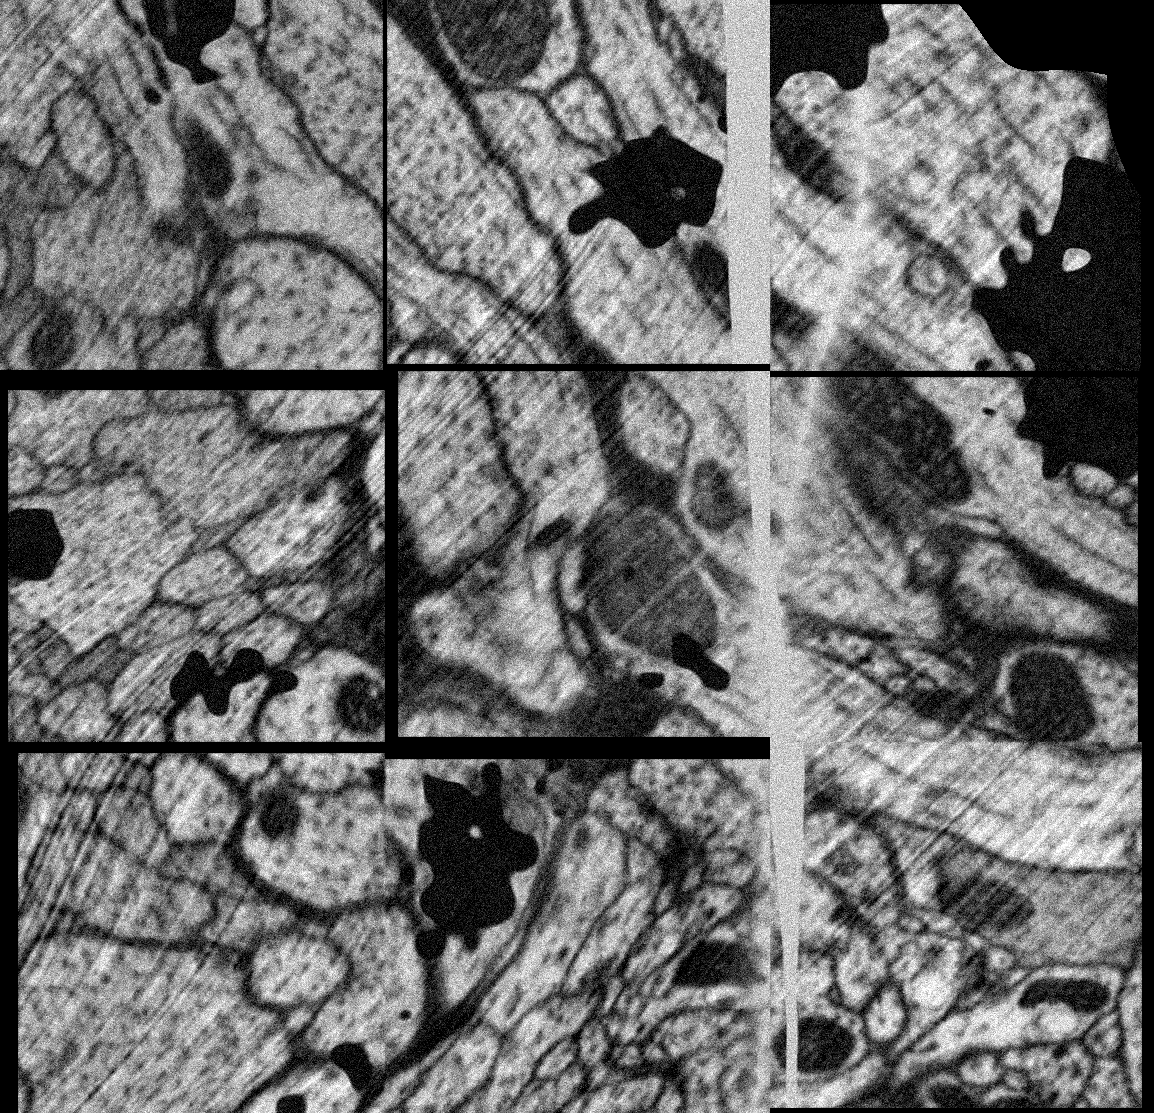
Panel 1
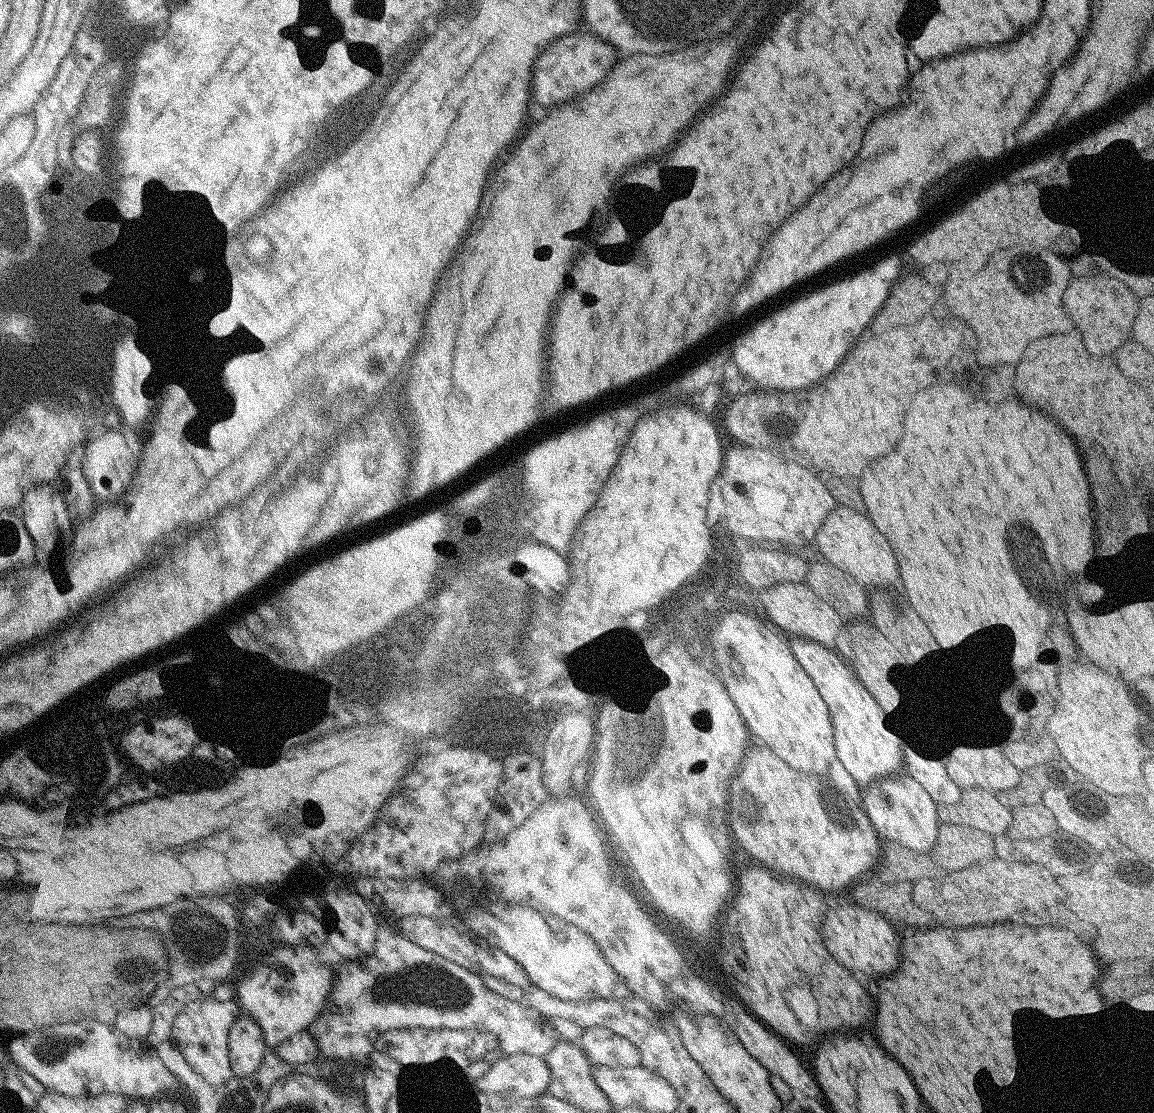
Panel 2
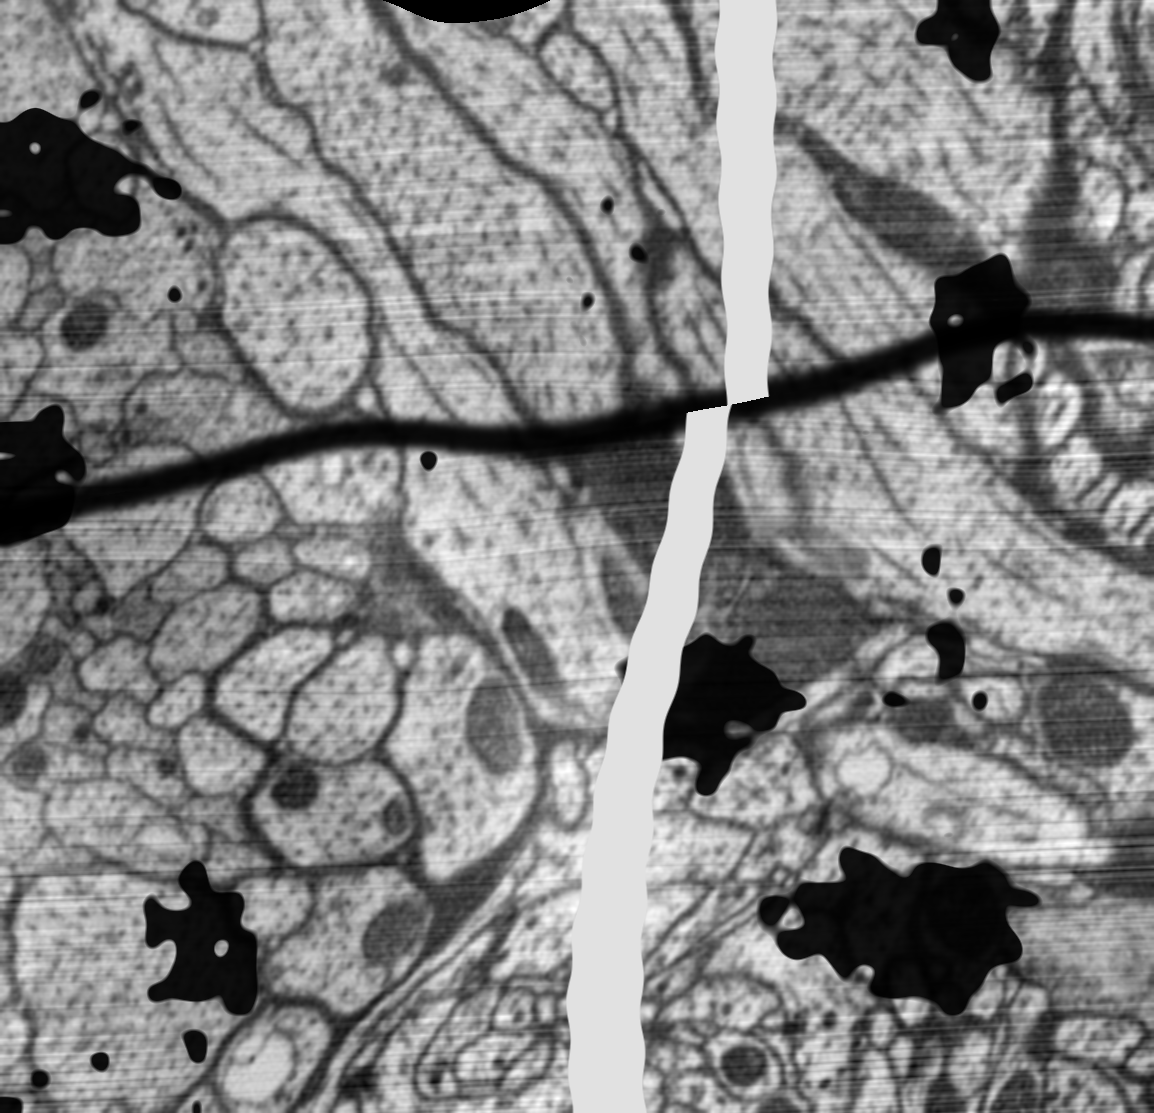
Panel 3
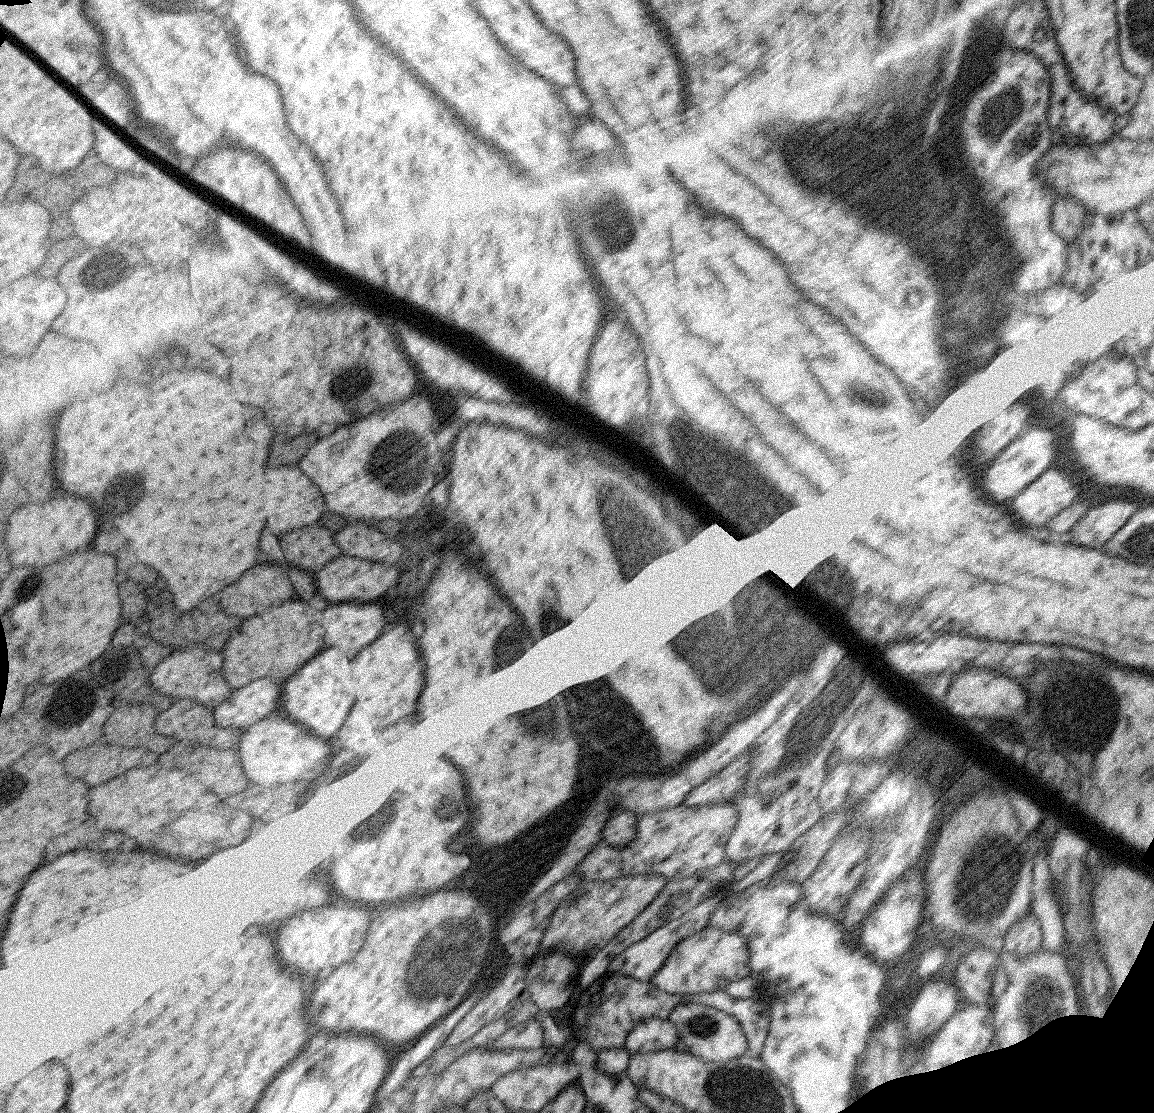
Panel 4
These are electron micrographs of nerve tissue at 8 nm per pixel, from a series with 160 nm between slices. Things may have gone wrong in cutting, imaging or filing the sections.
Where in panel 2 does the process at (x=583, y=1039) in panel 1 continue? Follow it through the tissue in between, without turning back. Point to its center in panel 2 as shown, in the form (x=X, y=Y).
(x=569, y=1083)

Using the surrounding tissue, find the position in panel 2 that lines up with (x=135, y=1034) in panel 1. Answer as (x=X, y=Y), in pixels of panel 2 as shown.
(x=986, y=999)

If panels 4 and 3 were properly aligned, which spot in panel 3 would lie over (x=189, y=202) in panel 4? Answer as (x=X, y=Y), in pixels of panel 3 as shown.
(x=193, y=285)

